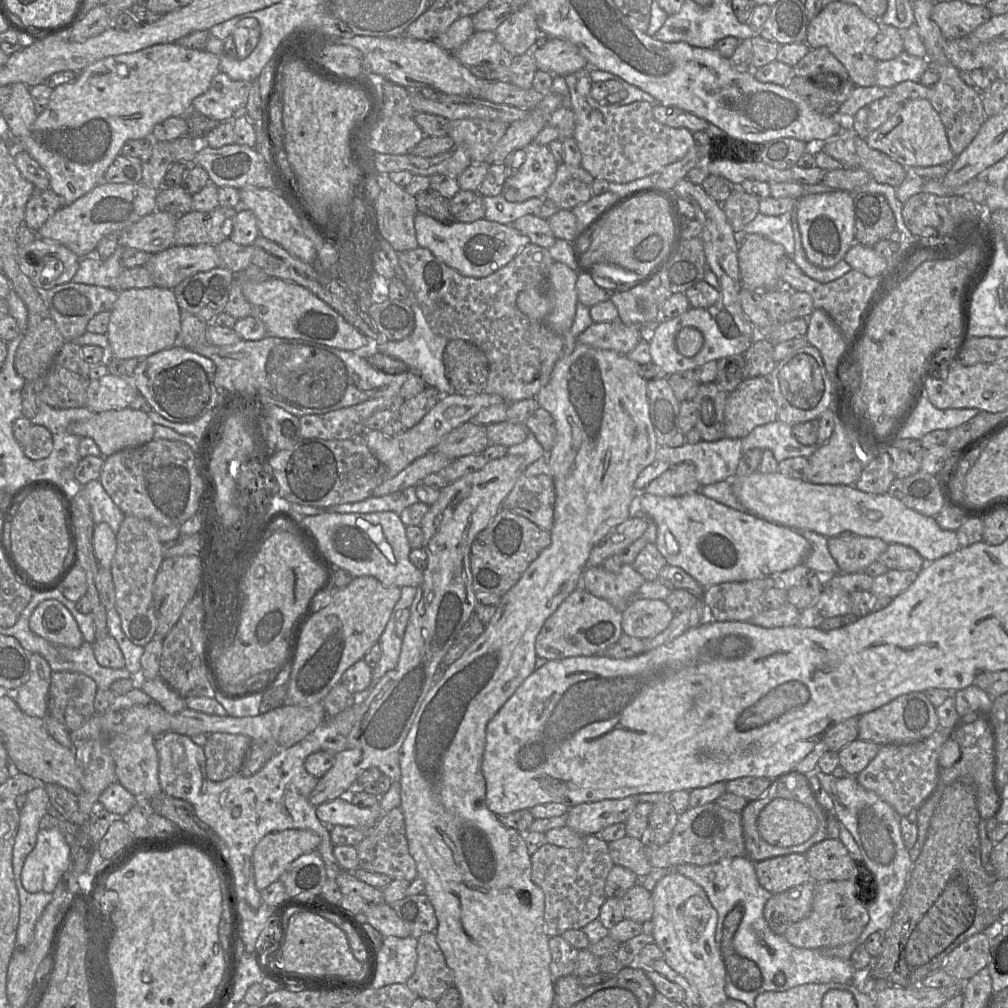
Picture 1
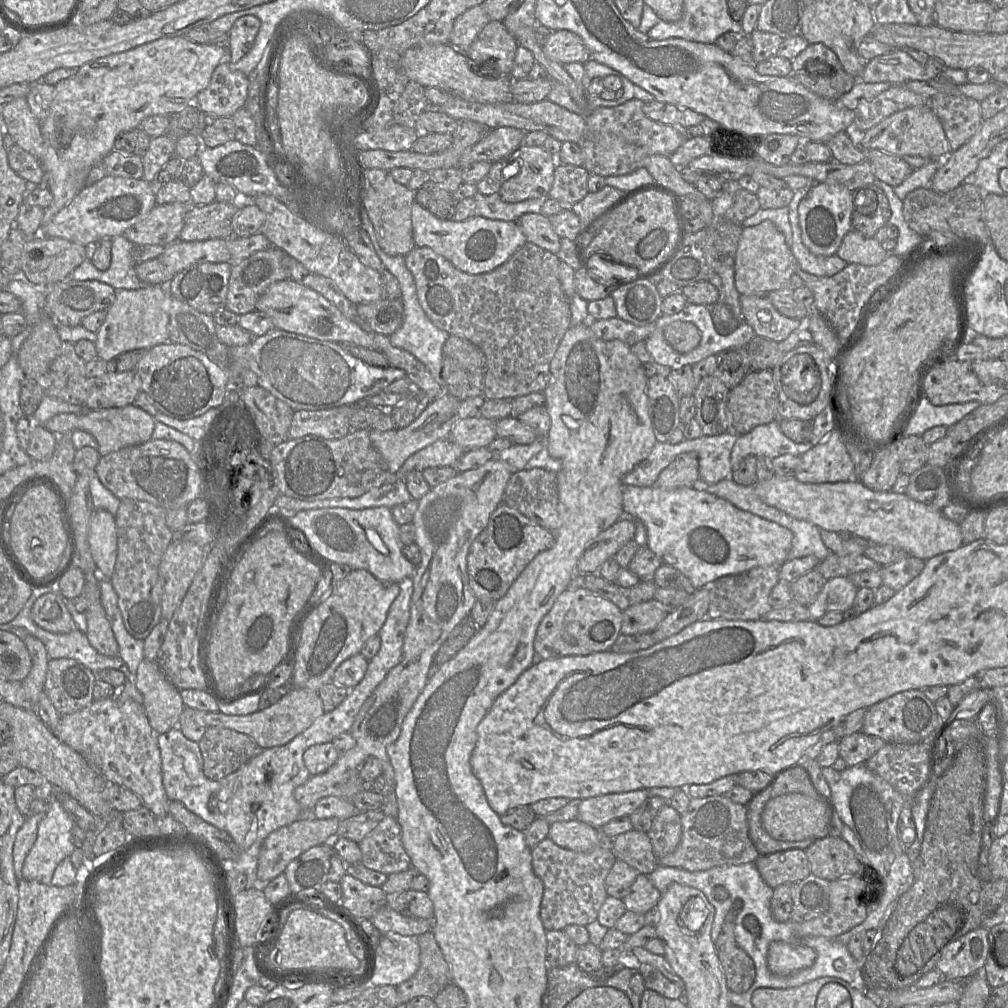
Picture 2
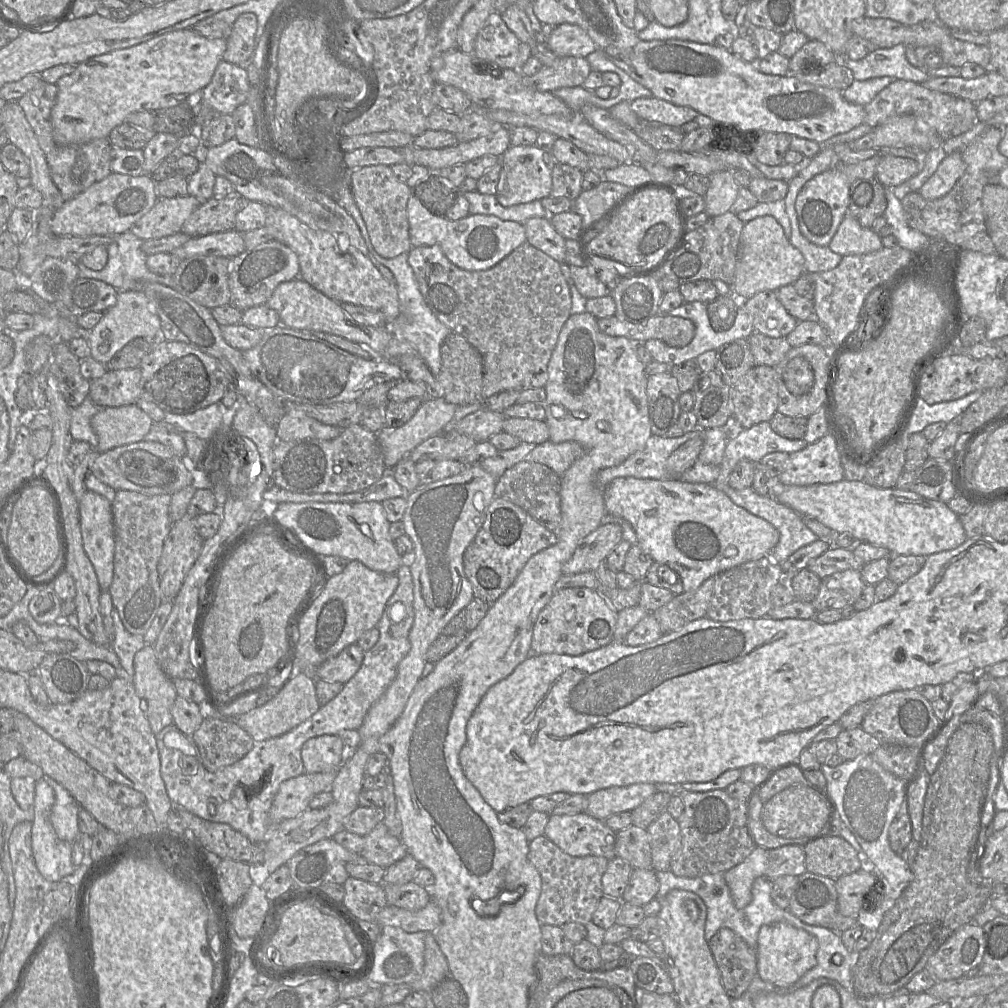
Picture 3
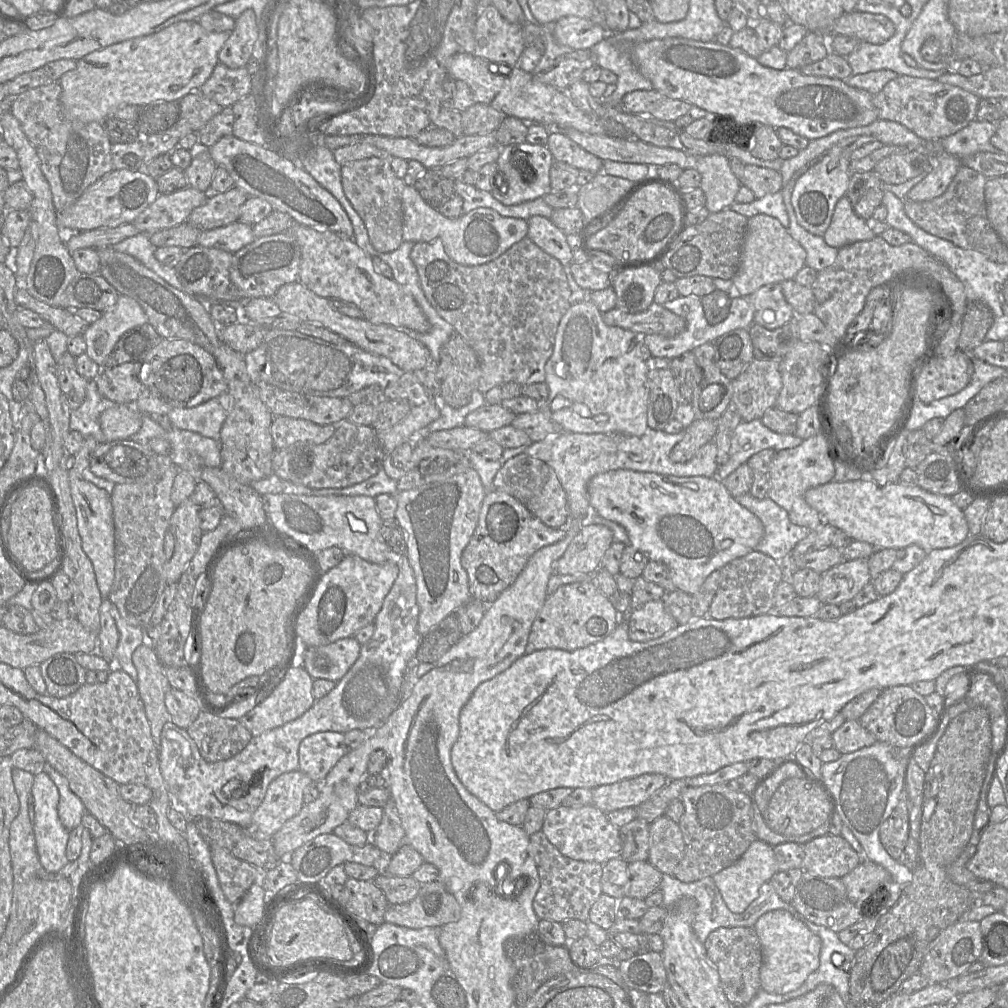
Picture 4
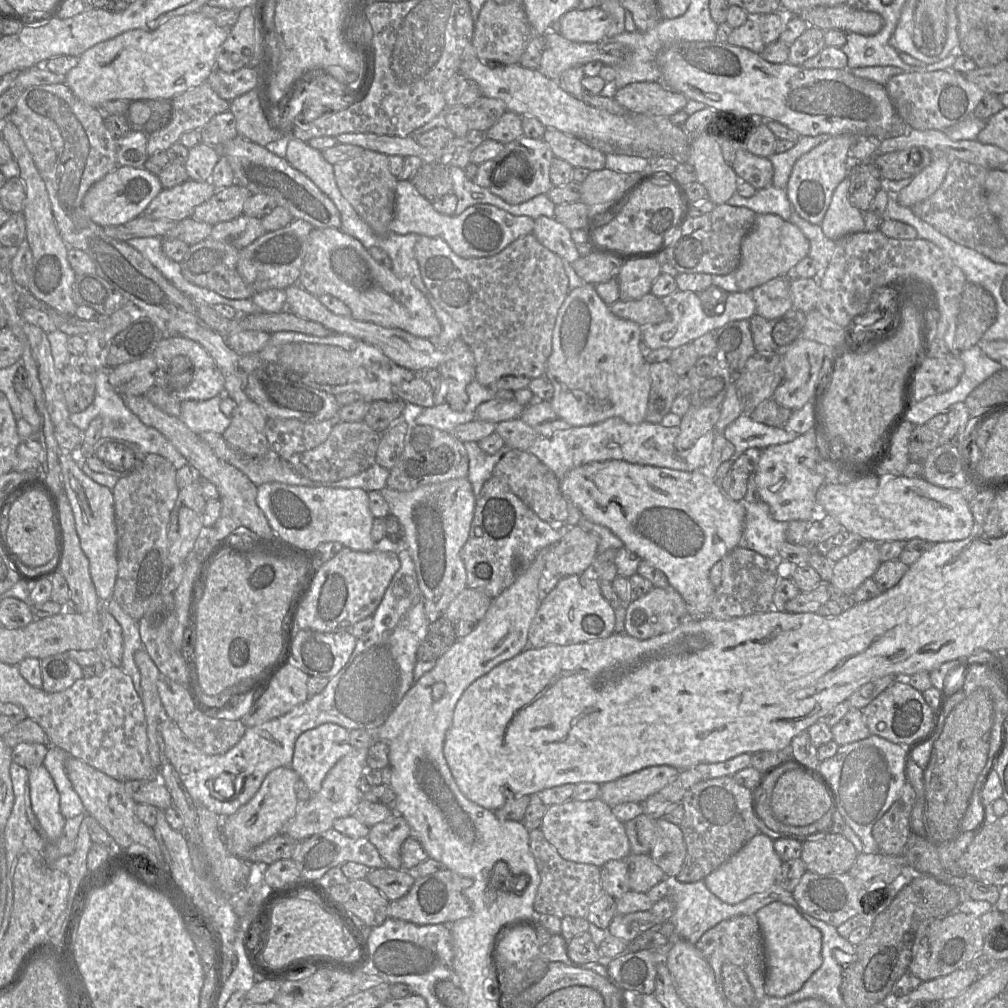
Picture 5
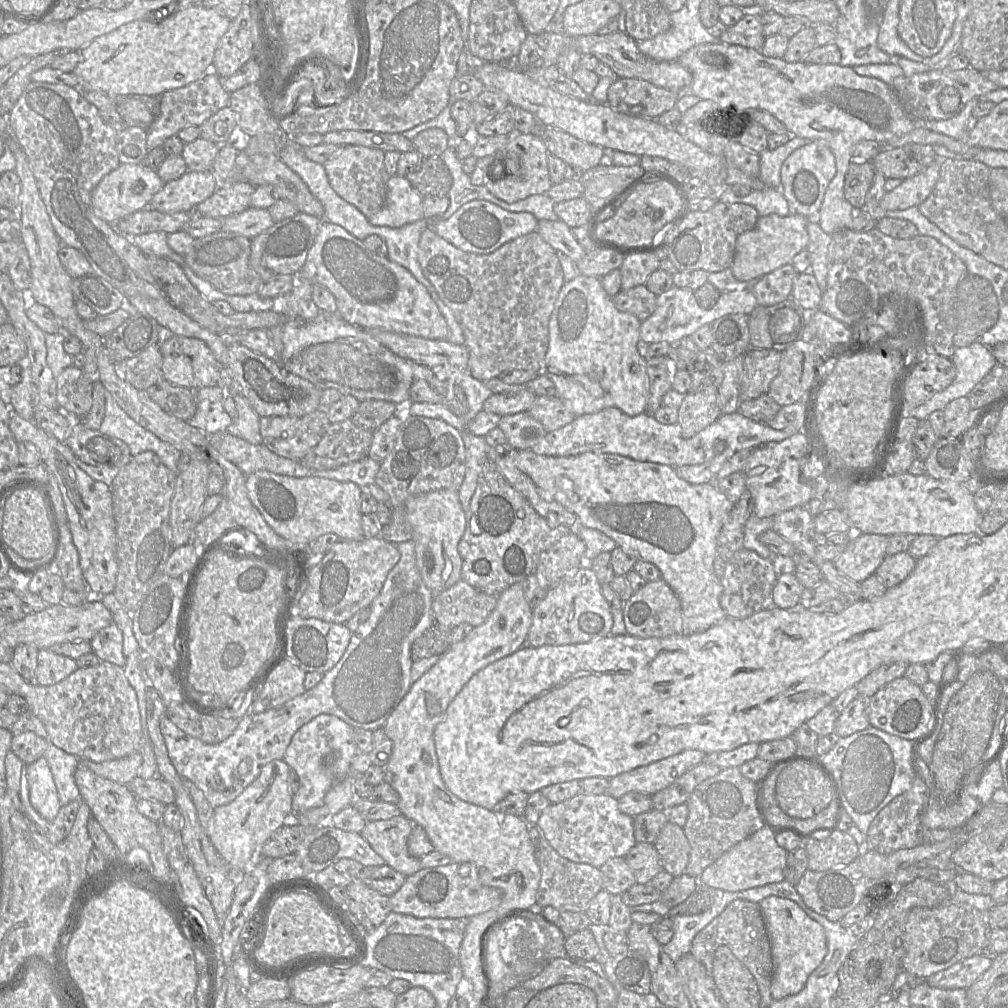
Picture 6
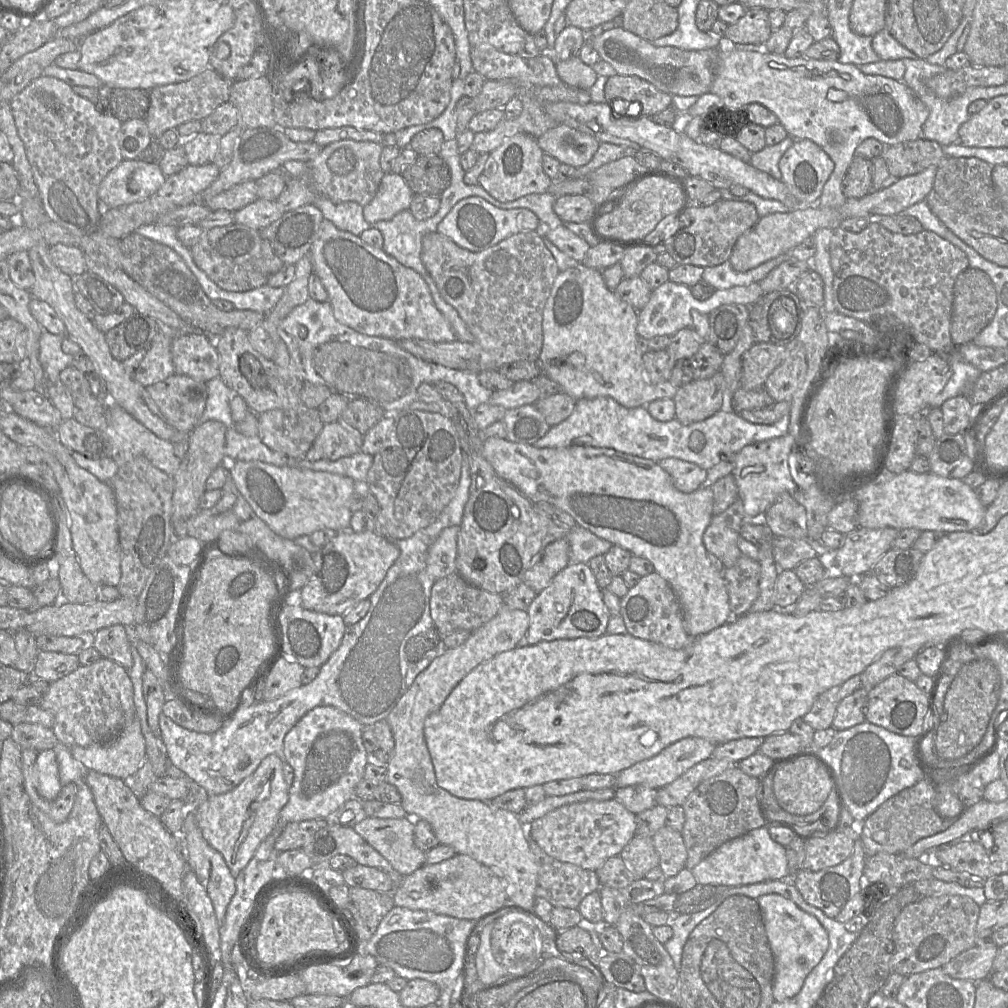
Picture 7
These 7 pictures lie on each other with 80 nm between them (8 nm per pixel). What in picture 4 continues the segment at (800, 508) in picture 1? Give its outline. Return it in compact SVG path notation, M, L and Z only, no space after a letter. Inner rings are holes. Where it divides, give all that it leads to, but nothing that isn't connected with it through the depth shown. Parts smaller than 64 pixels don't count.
M866 476L852 481L830 481L810 488L804 499L825 522L875 549L899 550L914 544L928 553L958 545L968 536L963 510L953 503L951 496L929 492L917 484L896 481L878 485Z

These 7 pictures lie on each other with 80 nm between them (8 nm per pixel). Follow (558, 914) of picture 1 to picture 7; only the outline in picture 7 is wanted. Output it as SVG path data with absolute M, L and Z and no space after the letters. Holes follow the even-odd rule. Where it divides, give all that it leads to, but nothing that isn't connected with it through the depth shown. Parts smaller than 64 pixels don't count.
M530 837L529 845L538 865L535 897L544 898L553 907L575 909L588 894L599 891L601 884L595 871L547 855Z

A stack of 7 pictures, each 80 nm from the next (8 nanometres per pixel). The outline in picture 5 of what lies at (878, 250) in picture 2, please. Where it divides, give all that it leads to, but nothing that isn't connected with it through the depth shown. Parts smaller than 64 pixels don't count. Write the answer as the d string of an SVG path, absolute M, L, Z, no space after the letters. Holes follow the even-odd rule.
M849 176L836 187L829 208L821 222L826 237L837 241L852 233L864 232L863 212L848 200Z

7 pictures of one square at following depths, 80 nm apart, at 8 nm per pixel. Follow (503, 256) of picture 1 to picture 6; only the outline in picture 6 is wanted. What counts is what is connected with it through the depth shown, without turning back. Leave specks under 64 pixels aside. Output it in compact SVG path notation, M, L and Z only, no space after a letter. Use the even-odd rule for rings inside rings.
M391 176L387 183L384 206L367 219L371 225L391 228L399 228L425 219L423 199L424 197L412 187L406 177ZM472 200L462 205L447 220L436 219L429 227L465 252L489 254L509 241L536 231L538 223L531 213L511 212L486 200Z

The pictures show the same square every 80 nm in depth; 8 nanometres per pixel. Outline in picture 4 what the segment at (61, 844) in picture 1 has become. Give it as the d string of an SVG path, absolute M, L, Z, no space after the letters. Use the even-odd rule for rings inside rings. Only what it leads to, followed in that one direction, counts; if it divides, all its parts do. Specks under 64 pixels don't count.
M47 762L44 766L44 772L58 788L58 816L63 826L70 832L81 824L82 817L86 812L85 807L71 791L67 779Z

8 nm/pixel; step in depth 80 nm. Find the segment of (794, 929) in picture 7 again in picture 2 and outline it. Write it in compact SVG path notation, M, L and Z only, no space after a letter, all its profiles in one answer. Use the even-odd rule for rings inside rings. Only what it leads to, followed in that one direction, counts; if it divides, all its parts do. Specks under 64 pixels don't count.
M773 941L768 948L767 965L774 975L787 976L812 966L816 956L816 951L809 946Z

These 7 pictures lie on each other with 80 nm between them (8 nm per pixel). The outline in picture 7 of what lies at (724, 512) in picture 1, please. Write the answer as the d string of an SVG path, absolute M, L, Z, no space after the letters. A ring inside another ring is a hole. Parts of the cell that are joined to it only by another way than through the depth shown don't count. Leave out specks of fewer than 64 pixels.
M487 437L483 440L483 455L500 478L513 485L534 504L547 502L571 515L576 521L576 526L583 527L598 537L611 542L613 545L618 545L628 550L632 555L648 559L653 564L655 571L669 583L675 592L682 607L685 629L692 637L700 637L701 635L705 635L715 628L727 623L731 619L732 616L729 605L729 596L723 578L723 573L718 571L712 565L708 558L708 551L703 543L703 534L714 516L714 498L711 487L700 487L698 490L692 493L683 493L674 486L670 475L663 468L661 468L658 463L649 459L626 454L612 448L600 448L582 445L572 445L569 447L558 448L538 448L532 444L516 443L509 441L508 439L498 437Z

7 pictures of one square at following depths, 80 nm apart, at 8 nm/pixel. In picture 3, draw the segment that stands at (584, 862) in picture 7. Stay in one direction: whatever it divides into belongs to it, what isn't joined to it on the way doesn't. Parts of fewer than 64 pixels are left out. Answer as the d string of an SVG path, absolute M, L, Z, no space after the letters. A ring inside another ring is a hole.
M585 812L550 815L544 835L571 856L616 857L616 832Z

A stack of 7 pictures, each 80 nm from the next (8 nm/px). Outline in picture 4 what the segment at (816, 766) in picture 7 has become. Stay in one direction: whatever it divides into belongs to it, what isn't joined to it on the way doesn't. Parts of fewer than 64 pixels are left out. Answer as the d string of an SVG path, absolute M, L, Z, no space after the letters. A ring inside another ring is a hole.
M790 778L785 780L773 794L765 814L765 822L777 834L801 836L826 824L830 811L829 801L820 787L803 778Z

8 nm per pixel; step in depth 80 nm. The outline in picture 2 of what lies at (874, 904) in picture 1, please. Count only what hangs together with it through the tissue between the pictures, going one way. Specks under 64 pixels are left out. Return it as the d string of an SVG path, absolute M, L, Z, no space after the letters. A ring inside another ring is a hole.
M866 764L847 767L837 771L832 767L822 767L830 790L835 811L842 822L848 826L858 839L868 861L869 868L877 873L876 883L868 882L868 893L864 901L869 904L868 914L864 922L852 930L855 934L865 934L869 930L881 929L903 891L910 887L912 862L906 854L906 848L899 841L897 824L905 798L890 784L872 773ZM881 883L881 888L880 888Z

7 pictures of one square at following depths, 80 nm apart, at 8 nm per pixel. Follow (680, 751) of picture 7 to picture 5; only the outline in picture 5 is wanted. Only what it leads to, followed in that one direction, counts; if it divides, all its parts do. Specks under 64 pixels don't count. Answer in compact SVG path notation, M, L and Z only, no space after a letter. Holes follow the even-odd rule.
M668 765L643 768L602 784L599 798L611 808L627 802L643 803L675 779L679 772Z

